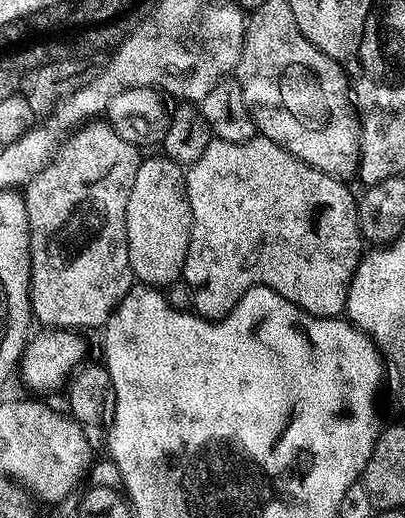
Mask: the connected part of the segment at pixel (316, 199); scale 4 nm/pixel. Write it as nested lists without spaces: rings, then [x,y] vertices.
[[[254,136],[251,140],[247,140],[243,144],[231,144],[230,142],[218,142],[216,140],[211,140],[207,144],[207,148],[203,152],[203,156],[199,156],[199,160],[195,160],[195,164],[185,170],[185,197],[189,199],[189,207],[191,208],[191,240],[187,244],[187,256],[185,257],[185,268],[183,271],[183,281],[189,292],[189,301],[191,303],[192,309],[195,311],[197,317],[208,318],[210,320],[216,320],[219,318],[224,318],[226,314],[229,314],[235,308],[235,304],[239,304],[241,297],[245,295],[251,288],[256,286],[266,286],[271,288],[279,296],[286,298],[291,304],[295,304],[303,312],[307,312],[311,316],[316,318],[339,318],[345,313],[345,297],[349,291],[349,281],[353,275],[353,269],[357,267],[357,263],[362,261],[363,258],[363,239],[361,236],[361,229],[359,228],[359,220],[357,219],[357,198],[355,194],[352,194],[348,190],[346,183],[340,178],[332,178],[327,176],[323,172],[319,172],[315,168],[308,166],[306,162],[300,162],[291,152],[287,152],[283,146],[275,144],[269,138],[262,138],[260,136]]]

